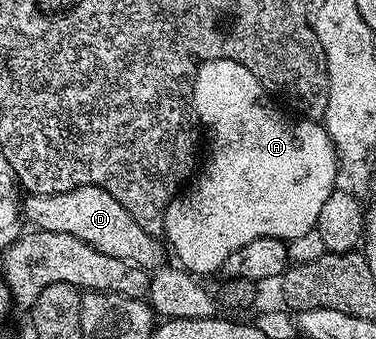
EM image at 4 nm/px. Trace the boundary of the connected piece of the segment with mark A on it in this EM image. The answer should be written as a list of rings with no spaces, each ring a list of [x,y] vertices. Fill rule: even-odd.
[[[210,59],[198,67],[192,110],[197,122],[201,126],[203,123],[210,134],[210,156],[202,172],[201,167],[197,172],[194,187],[187,186],[166,206],[164,220],[164,239],[173,258],[175,255],[179,259],[175,260],[195,277],[221,272],[228,256],[248,245],[248,241],[260,237],[289,241],[315,230],[320,208],[336,189],[337,183],[334,182],[340,176],[338,154],[325,126],[305,117],[289,119],[285,115],[287,112],[281,106],[274,107],[273,102],[266,84],[256,77],[256,73],[236,61]]]

